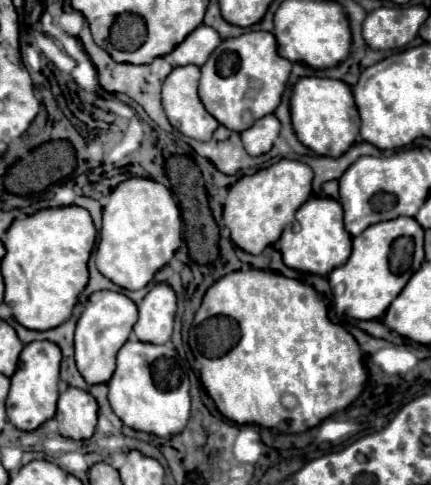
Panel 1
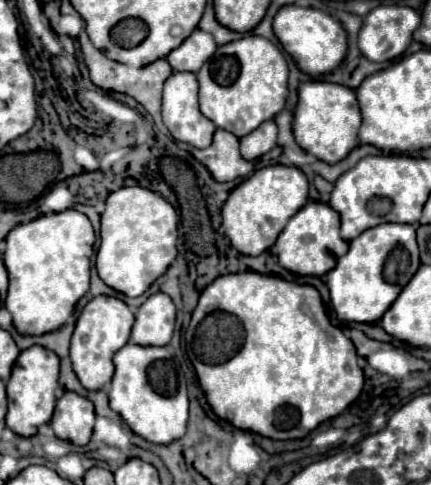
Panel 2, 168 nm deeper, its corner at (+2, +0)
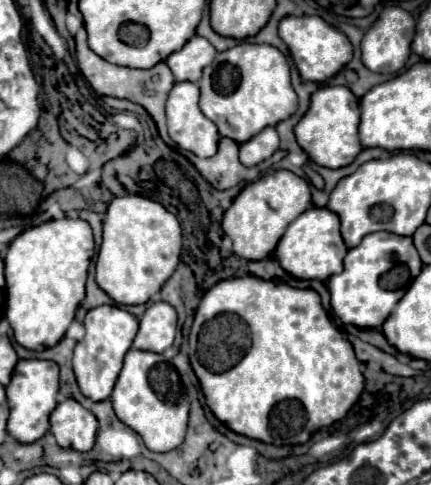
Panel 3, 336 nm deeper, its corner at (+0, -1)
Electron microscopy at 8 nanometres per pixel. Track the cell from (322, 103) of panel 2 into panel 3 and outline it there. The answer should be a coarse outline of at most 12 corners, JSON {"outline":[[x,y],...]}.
{"outline":[[320,87],[294,127],[322,167],[362,151],[360,101],[348,87]]}

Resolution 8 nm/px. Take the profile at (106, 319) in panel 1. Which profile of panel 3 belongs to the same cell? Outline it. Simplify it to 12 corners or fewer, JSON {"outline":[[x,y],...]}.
{"outline":[[116,305],[88,311],[74,347],[84,397],[110,397],[138,319]]}

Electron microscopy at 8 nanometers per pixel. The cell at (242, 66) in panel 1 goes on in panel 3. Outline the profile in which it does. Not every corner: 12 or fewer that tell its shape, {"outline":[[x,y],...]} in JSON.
{"outline":[[242,43],[200,79],[200,109],[244,143],[298,109],[286,57]]}

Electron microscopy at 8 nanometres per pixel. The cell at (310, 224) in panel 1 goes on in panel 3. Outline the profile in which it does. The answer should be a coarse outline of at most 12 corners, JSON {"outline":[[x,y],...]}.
{"outline":[[310,207],[274,249],[298,279],[342,273],[340,219]]}

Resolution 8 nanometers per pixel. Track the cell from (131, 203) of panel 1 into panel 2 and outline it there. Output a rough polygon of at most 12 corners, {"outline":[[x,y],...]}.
{"outline":[[148,188],[106,200],[98,276],[140,296],[178,254],[178,214]]}

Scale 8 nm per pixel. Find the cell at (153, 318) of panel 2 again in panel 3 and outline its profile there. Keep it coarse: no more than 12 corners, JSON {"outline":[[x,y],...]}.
{"outline":[[158,301],[140,319],[134,349],[162,353],[174,343],[176,311]]}

